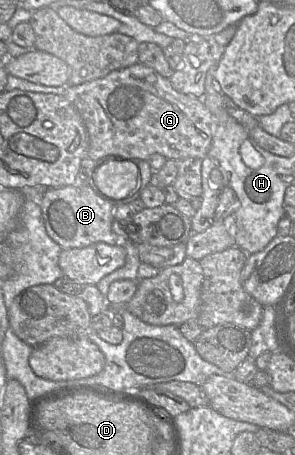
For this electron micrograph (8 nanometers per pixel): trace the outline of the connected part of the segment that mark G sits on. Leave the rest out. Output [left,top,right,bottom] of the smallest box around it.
[62,62,213,161]

